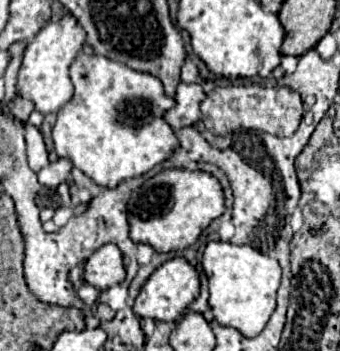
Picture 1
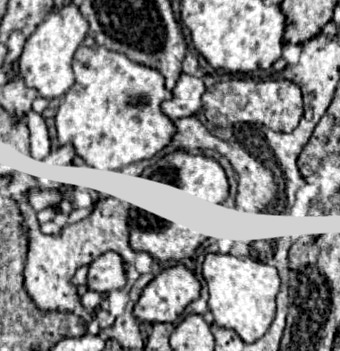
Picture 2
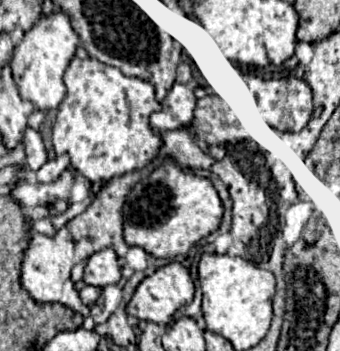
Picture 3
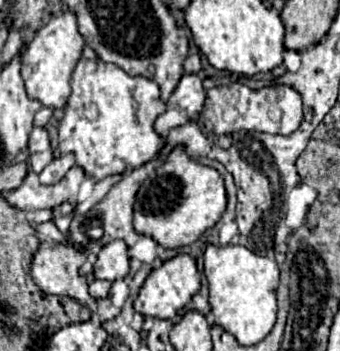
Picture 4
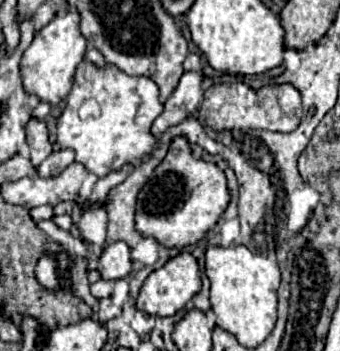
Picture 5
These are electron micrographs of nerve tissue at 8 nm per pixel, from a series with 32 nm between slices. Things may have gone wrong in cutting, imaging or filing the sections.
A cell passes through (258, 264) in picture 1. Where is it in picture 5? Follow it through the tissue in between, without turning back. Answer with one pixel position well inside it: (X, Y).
(244, 287)

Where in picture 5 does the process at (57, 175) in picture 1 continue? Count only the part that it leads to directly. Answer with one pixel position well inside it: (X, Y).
(58, 162)

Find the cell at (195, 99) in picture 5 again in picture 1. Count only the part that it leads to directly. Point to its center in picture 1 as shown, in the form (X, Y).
(189, 97)

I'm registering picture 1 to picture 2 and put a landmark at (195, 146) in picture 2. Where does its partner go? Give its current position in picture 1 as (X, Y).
(193, 157)

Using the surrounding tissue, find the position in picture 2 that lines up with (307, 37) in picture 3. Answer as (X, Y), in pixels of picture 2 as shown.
(295, 37)

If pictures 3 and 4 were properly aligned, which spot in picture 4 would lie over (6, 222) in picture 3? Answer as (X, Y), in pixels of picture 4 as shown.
(10, 227)

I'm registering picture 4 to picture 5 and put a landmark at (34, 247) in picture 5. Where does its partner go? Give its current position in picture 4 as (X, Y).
(33, 249)

